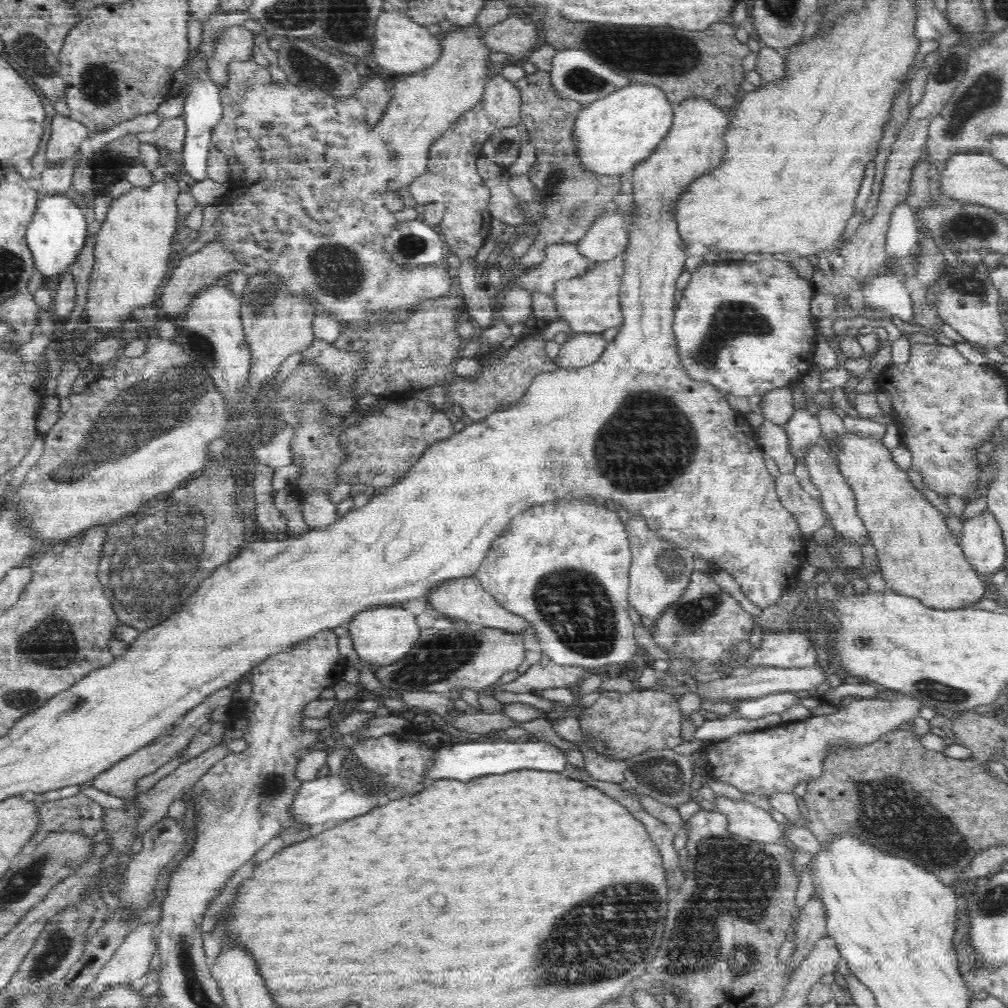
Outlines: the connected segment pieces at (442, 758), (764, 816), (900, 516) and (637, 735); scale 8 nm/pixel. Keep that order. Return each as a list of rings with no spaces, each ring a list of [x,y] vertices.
[[[499,741],[499,742],[477,742],[442,744],[431,765],[425,770],[425,778],[458,780],[472,780],[472,778],[488,774],[504,774],[512,770],[532,769],[561,773],[566,764],[566,756],[562,750],[544,741]]]
[[[716,794],[715,805],[726,816],[728,832],[732,834],[760,843],[779,843],[785,836],[786,826],[752,803],[736,802]]]
[[[846,432],[835,443],[834,455],[837,468],[846,477],[846,483],[852,487],[858,516],[868,531],[869,542],[874,545],[883,579],[887,590],[917,598],[923,606],[937,610],[951,610],[968,607],[984,597],[985,580],[977,573],[946,526],[941,512],[916,490],[907,472],[900,469],[892,459],[890,450],[882,441],[862,438],[857,434]]]
[[[634,690],[628,693],[618,691],[603,691],[590,707],[583,708],[583,715],[579,719],[581,727],[584,728],[585,736],[596,738],[603,742],[607,749],[602,754],[604,757],[626,760],[634,755],[642,754],[647,750],[673,749],[683,743],[680,737],[680,722],[682,715],[677,699],[669,691]]]

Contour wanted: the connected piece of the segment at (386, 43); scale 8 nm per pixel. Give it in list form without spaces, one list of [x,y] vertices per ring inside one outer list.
[[[386,12],[376,22],[378,32],[374,34],[374,63],[372,66],[389,70],[393,74],[412,74],[432,66],[442,52],[441,37],[430,34],[428,27],[412,21],[406,13]]]

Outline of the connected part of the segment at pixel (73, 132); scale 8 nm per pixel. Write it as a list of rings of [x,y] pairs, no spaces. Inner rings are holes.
[[[56,114],[52,119],[51,134],[46,144],[46,164],[57,164],[78,154],[80,142],[89,135],[82,123]]]

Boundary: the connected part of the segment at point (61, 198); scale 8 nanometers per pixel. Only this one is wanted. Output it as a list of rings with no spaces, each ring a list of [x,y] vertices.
[[[44,194],[43,200],[38,200],[37,209],[30,224],[28,225],[25,237],[27,245],[31,250],[31,258],[44,278],[54,278],[70,268],[70,264],[76,262],[80,250],[86,244],[88,235],[88,224],[85,221],[82,210],[77,204],[73,204],[63,194]]]

